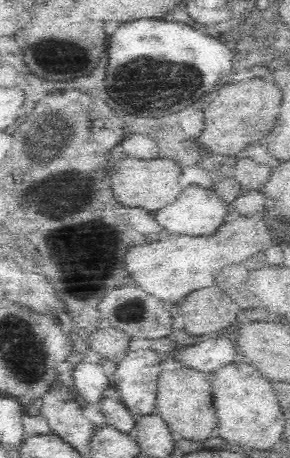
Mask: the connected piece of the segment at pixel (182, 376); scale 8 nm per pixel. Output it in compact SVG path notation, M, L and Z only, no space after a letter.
M188 367L161 369L156 383L155 412L166 421L171 432L180 432L182 438L205 441L216 426L215 408L210 394L210 384L202 372Z

